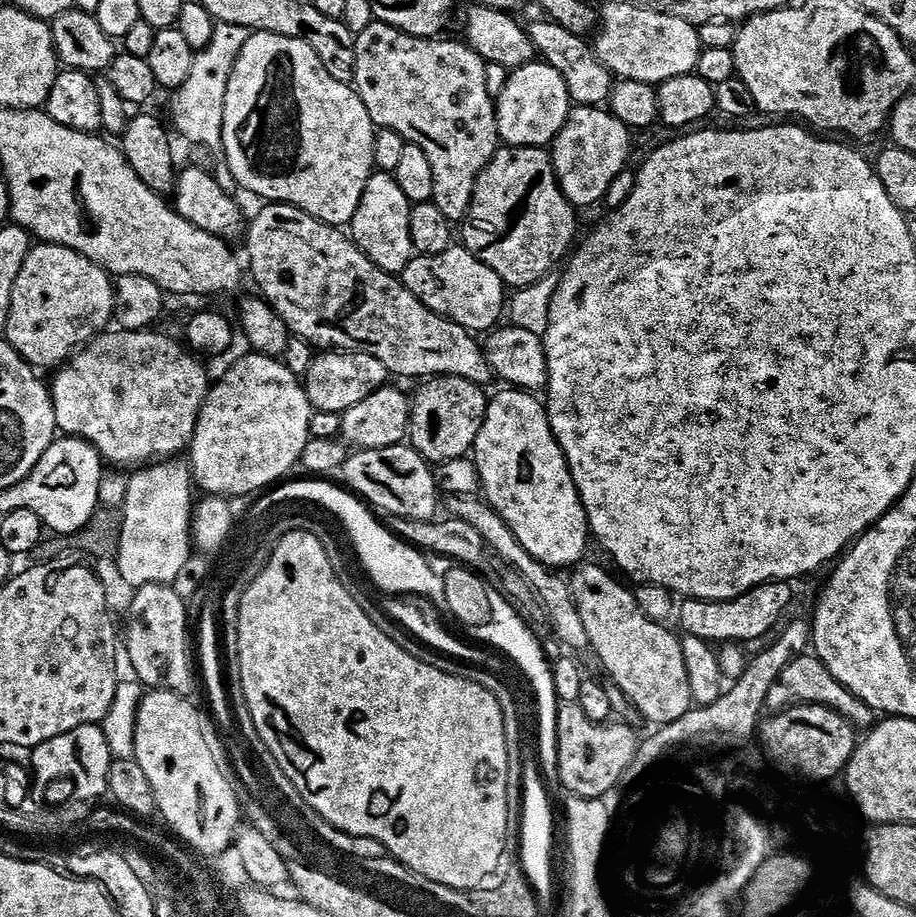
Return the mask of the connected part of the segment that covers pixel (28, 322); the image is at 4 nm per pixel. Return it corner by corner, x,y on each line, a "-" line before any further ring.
37,243
28,253
16,283
12,286
12,308
8,311
7,343
13,344
20,351
21,356
37,369
52,367
55,369
63,365
77,350
93,343
107,329
104,327
111,320
113,323
114,307
117,302
113,277
104,268
100,268
94,262
90,262
90,258
61,244

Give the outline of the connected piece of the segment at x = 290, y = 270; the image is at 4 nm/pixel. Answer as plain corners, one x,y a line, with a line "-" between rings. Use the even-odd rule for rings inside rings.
268,202
263,205
264,209
257,214
252,220
252,225
247,225
246,236
248,232
248,260
252,263
252,276
256,279
259,295
267,300
270,307
277,312
282,318
282,322
288,324
288,331
293,337
300,336
305,332
306,335
312,336
316,332
316,324
320,324
320,328
326,335
332,336
336,331
340,331
342,335
349,336
363,351
369,352
374,358
378,358
378,362
382,362
382,366
386,366
386,370
393,376
420,376
419,378
431,378
436,376
436,358
438,358
438,348
440,348
440,326
442,326
442,316
431,312
425,304
418,302
418,298
414,298
414,294
410,294
410,290
403,284
393,273
384,272
374,262
370,262
370,258
366,258
366,254
359,248
355,240
344,236
339,227
323,224
320,220
316,220
310,214
306,214
301,208
295,208
292,204
278,204
-
312,315
312,320
308,320
304,324
304,316

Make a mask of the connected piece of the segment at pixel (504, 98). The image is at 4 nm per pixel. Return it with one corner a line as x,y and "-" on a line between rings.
533,62
521,68
512,68
510,75
512,77
505,82
504,89
495,97
501,141
509,148
542,148
551,145
566,126
574,107
562,74
558,74
554,66

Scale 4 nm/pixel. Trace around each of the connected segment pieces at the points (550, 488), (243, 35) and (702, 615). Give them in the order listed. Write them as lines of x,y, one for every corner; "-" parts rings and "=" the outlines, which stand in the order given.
523,390
504,391
508,392
500,392
491,397
486,422
478,434
474,449
483,499
508,523
510,530
514,530
514,538
518,538
518,542
522,542
525,550
538,562
553,570
571,569
585,559
588,540
590,544
588,515
578,486
562,446
556,440
545,401
539,395
=
217,23
212,41
202,49
192,63
190,78
186,78
184,85
175,89
176,101
172,104
172,116
176,119
177,130
190,143
201,144
204,148
223,149
226,90
232,77
232,68
249,35
249,29
242,26
=
773,582
752,589
744,596
733,600
685,599
680,608
679,631
684,636
707,640
713,646
732,644
735,640
760,640
780,619
792,604
793,585
788,582

